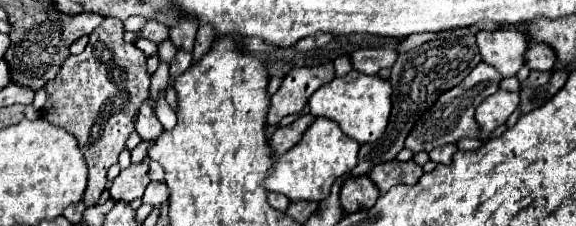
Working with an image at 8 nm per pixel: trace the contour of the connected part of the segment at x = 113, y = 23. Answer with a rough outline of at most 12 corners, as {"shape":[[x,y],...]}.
{"shape":[[106,19],[46,85],[78,139],[86,207],[148,99],[146,55]]}

